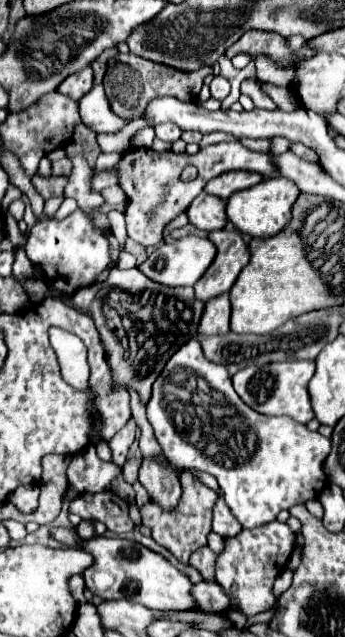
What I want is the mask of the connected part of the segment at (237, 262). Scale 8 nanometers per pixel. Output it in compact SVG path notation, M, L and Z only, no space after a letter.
M212 231L210 241L216 245L218 253L208 271L202 275L202 279L194 285L196 297L204 303L212 297L218 297L232 289L238 273L248 265L250 251L240 233L236 231Z

